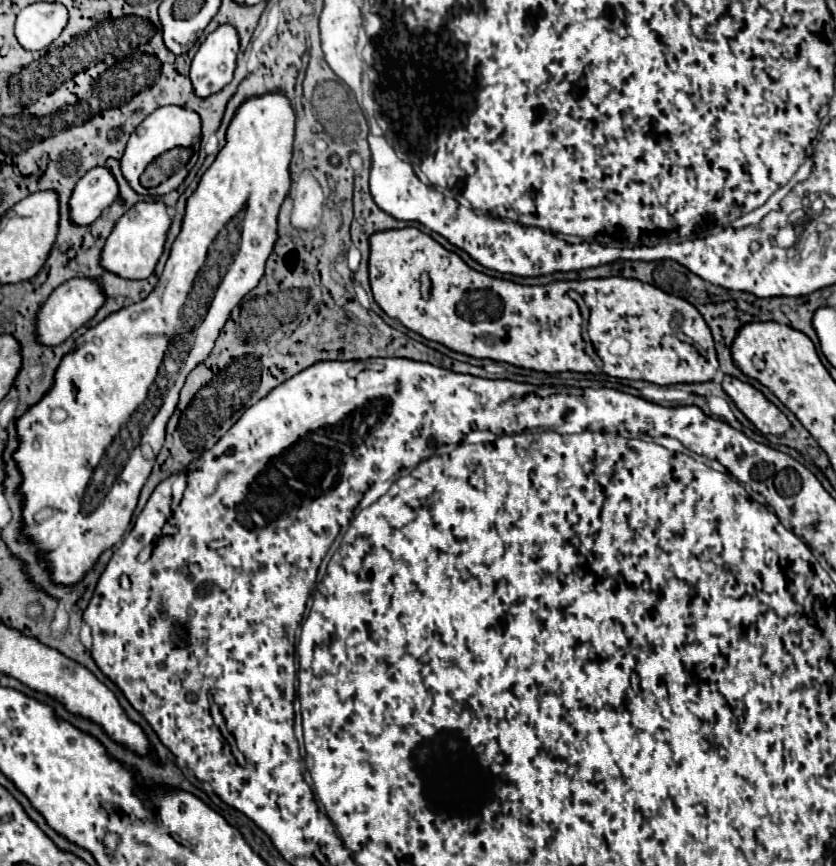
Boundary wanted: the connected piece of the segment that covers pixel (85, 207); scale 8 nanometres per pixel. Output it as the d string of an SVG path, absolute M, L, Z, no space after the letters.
M105 166L91 168L75 186L69 200L71 220L87 226L97 220L105 208L109 208L119 196L119 184L111 170Z

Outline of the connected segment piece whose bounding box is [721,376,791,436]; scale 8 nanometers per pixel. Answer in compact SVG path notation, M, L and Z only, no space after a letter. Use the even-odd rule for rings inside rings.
M723 376L721 382L727 396L737 404L737 408L763 432L763 434L785 434L791 424L785 414L765 398L763 392L753 388L749 382L743 382L733 376Z

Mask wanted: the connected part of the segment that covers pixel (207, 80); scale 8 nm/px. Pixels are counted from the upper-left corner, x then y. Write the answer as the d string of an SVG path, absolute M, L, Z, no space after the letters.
M231 24L219 26L205 38L191 64L191 82L197 96L207 98L231 82L237 52L239 32Z

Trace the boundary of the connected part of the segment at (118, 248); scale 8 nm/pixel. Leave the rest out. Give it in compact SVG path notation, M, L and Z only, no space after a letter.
M163 202L135 204L127 214L123 214L119 218L111 236L107 238L103 252L101 252L103 268L107 268L123 278L129 278L129 280L143 280L143 278L151 276L155 270L155 264L159 262L159 258L163 254L169 228L171 228L171 216Z

